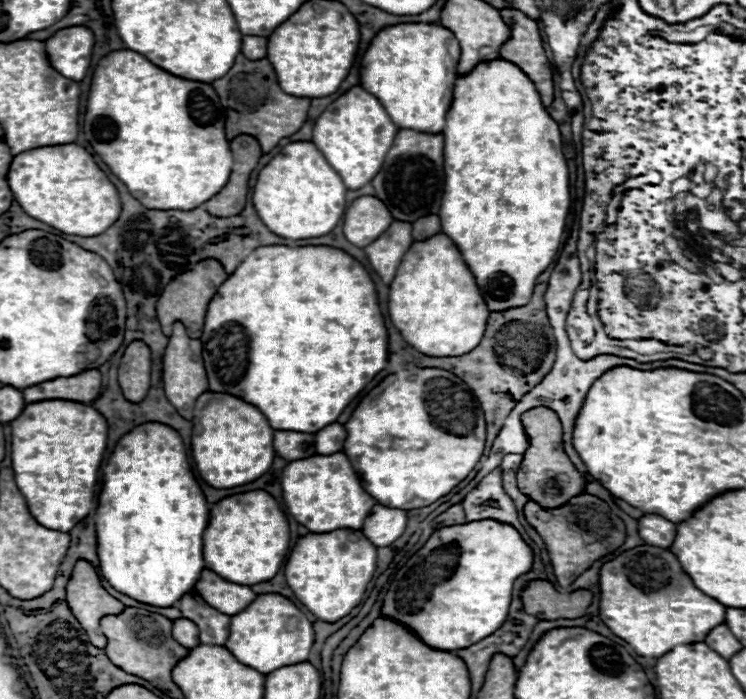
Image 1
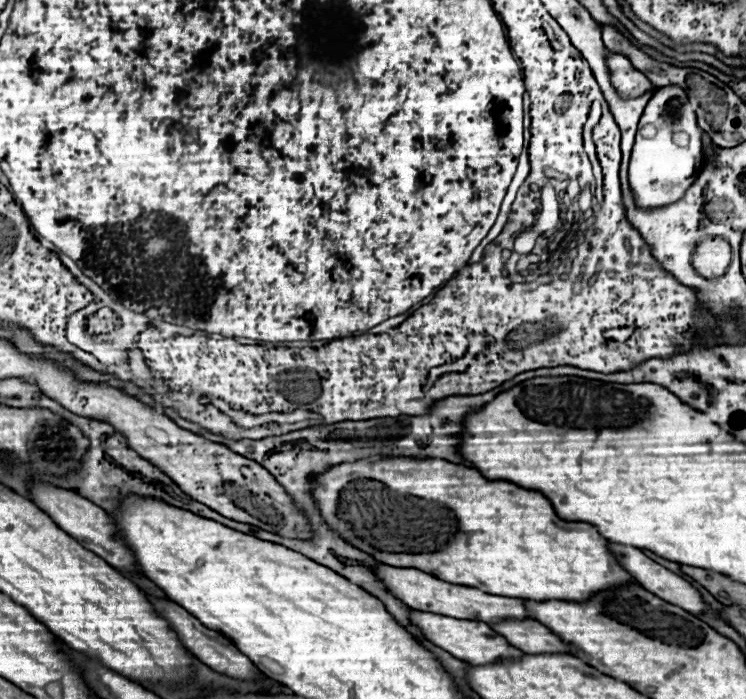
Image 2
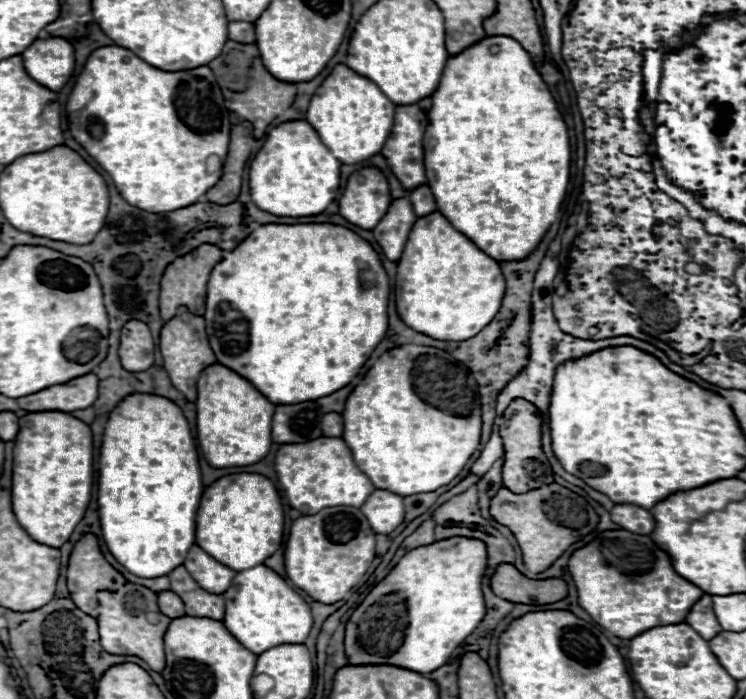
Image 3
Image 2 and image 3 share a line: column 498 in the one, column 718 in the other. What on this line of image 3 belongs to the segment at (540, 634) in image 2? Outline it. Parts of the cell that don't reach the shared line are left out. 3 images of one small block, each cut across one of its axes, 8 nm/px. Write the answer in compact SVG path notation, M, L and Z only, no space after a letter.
M702 596L688 614L686 624L690 624L704 640L712 640L716 634L722 632L718 618L712 612L712 596Z

